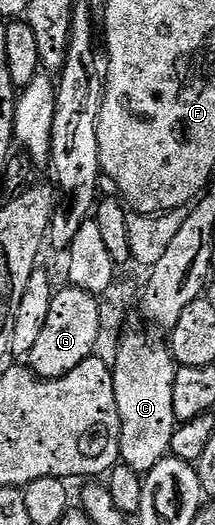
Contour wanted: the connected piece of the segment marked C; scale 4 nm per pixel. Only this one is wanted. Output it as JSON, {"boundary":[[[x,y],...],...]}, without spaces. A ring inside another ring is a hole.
{"boundary":[[[127,331],[121,339],[121,347],[125,351],[121,350],[116,355],[116,364],[112,369],[116,406],[122,427],[118,454],[121,463],[127,464],[133,472],[139,474],[150,472],[156,462],[167,456],[176,427],[172,410],[176,363],[171,356],[171,349],[165,343],[162,344],[146,332]]]}

